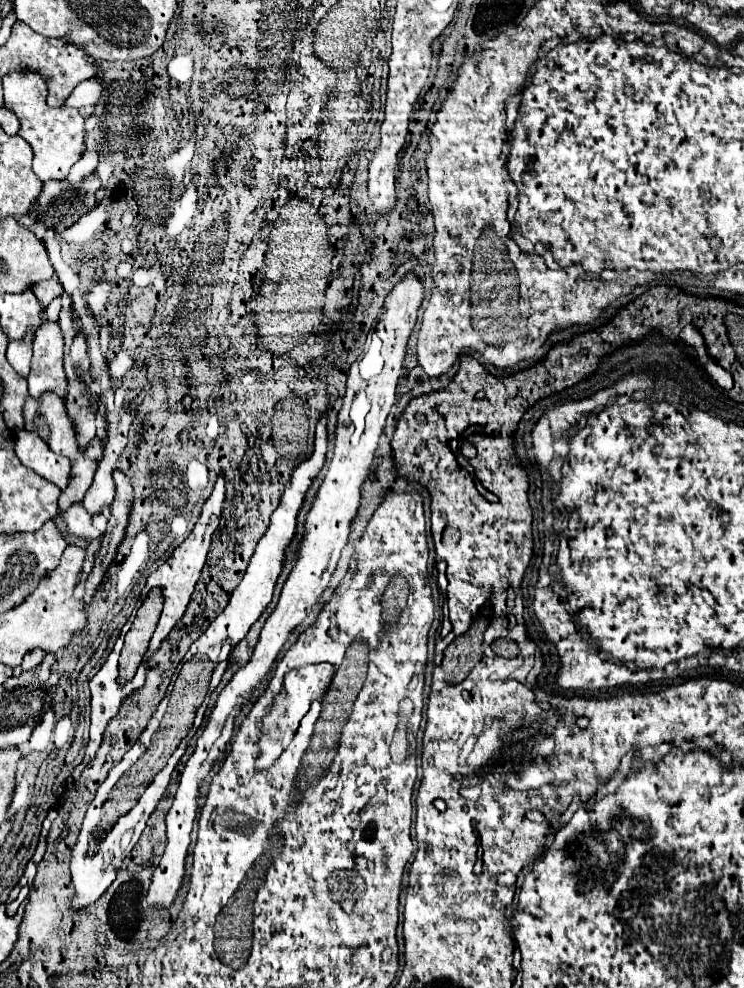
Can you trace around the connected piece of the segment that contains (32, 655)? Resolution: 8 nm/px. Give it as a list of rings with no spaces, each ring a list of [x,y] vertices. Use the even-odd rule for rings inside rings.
[[[33,649],[33,651],[29,651],[29,653],[25,655],[23,663],[21,663],[21,669],[23,669],[23,671],[29,671],[29,669],[37,667],[37,665],[43,661],[43,657],[45,657],[45,651],[43,651],[43,649]]]

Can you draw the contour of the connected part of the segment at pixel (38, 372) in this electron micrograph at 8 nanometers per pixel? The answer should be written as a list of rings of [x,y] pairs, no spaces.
[[[45,323],[39,327],[33,341],[31,373],[27,381],[33,397],[39,397],[45,391],[55,391],[59,397],[65,397],[67,381],[63,371],[63,335],[57,323]]]

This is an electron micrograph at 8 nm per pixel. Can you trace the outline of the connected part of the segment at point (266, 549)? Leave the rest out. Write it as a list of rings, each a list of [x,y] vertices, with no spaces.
[[[323,417],[323,419],[317,423],[315,451],[313,451],[313,455],[311,455],[309,461],[297,465],[297,469],[293,471],[291,483],[289,483],[289,487],[285,489],[285,493],[283,493],[283,497],[281,497],[281,503],[279,503],[277,511],[275,511],[273,517],[271,517],[271,525],[269,525],[267,533],[261,537],[259,545],[257,545],[257,549],[255,549],[255,553],[253,553],[253,557],[251,557],[251,561],[249,561],[249,567],[247,567],[247,571],[245,571],[243,581],[241,581],[241,583],[235,587],[235,591],[231,593],[231,599],[229,599],[227,607],[223,609],[223,613],[207,627],[207,631],[205,631],[205,633],[191,645],[191,649],[187,651],[189,657],[191,657],[191,655],[197,655],[197,653],[203,653],[203,655],[207,655],[207,657],[213,661],[215,669],[213,669],[211,685],[209,685],[211,691],[217,687],[217,683],[221,681],[221,675],[223,675],[225,667],[227,667],[227,659],[223,659],[223,657],[219,655],[219,651],[221,651],[221,647],[223,647],[223,641],[229,639],[229,641],[231,641],[231,647],[235,647],[235,645],[247,635],[249,627],[259,619],[259,615],[265,611],[265,607],[269,605],[269,601],[271,601],[271,597],[273,597],[273,587],[275,587],[277,577],[279,577],[279,573],[281,573],[285,549],[287,549],[287,545],[291,543],[293,533],[295,533],[295,517],[297,517],[297,511],[299,511],[299,507],[301,507],[301,503],[303,503],[303,497],[305,497],[309,485],[313,483],[313,479],[317,477],[319,469],[323,467],[325,449],[327,449],[327,443],[325,443],[325,441],[327,441],[327,429],[325,429],[325,417]]]

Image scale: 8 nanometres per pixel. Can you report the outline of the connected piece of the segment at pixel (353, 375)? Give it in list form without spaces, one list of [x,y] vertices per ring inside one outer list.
[[[413,271],[405,273],[403,279],[389,291],[389,295],[385,299],[385,308],[383,307],[377,327],[373,331],[373,337],[367,339],[367,345],[363,347],[361,357],[351,365],[351,369],[347,373],[347,385],[345,385],[347,393],[343,397],[343,407],[337,415],[335,447],[333,447],[333,455],[343,455],[343,457],[333,457],[331,467],[329,467],[329,471],[313,499],[313,507],[311,507],[311,513],[307,515],[305,535],[301,539],[295,563],[293,563],[291,573],[281,589],[277,607],[267,617],[267,621],[261,629],[261,635],[253,649],[251,659],[239,671],[235,671],[233,679],[219,693],[217,703],[209,715],[209,721],[201,733],[201,737],[197,739],[195,751],[185,765],[177,795],[175,795],[173,805],[165,817],[167,847],[165,847],[165,853],[161,855],[159,865],[153,871],[151,887],[143,899],[143,909],[149,909],[149,911],[171,909],[171,905],[177,897],[177,891],[183,883],[183,877],[185,877],[185,857],[187,857],[187,849],[191,843],[191,829],[193,829],[197,809],[199,809],[197,807],[199,787],[205,781],[205,777],[209,775],[209,771],[213,769],[215,761],[219,761],[225,755],[227,745],[233,737],[235,717],[241,713],[245,703],[251,699],[253,691],[273,671],[275,659],[277,659],[281,647],[285,645],[285,641],[289,639],[289,633],[305,621],[305,617],[311,613],[313,605],[319,603],[323,591],[329,587],[329,581],[337,567],[341,551],[347,545],[353,519],[357,517],[357,509],[359,509],[359,501],[361,501],[361,487],[369,475],[373,453],[377,449],[377,439],[381,435],[381,429],[385,425],[389,409],[395,403],[395,387],[401,377],[405,347],[407,347],[409,335],[415,327],[417,311],[419,311],[423,299],[425,299],[425,287],[423,287],[421,279]]]

